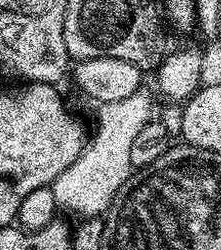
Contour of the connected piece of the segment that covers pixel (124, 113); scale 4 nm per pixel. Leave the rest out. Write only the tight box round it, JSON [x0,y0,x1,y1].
[50,88,153,219]

